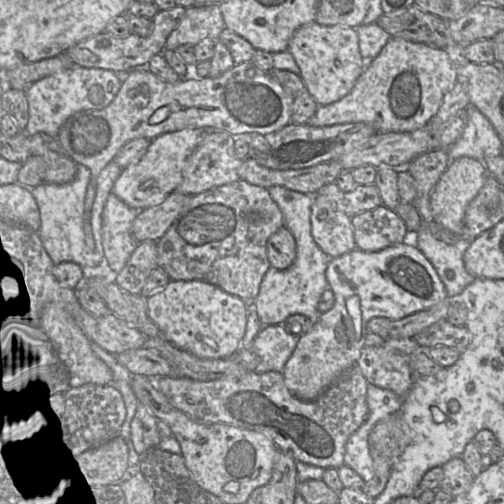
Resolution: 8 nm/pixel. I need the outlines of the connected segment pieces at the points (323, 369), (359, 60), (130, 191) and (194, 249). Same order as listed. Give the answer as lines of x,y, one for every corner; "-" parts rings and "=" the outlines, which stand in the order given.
408,238
403,243
377,252
358,248
332,258
326,269
329,288
334,293
333,307
320,315
312,329
301,336
283,369
285,383
294,396
303,401
314,401
344,372
356,366
369,334
367,326
375,317
399,320
410,314
430,308
448,298
445,286
431,262
=
316,21
309,22
294,32
288,51
300,68
306,90
319,106
346,96
366,67
366,61
360,54
356,29
348,26
324,26
=
184,128
152,139
147,151
135,162
122,169
113,184
111,193
136,210
160,204
181,183
183,165
202,141
205,133
204,129
=
244,180
214,187
191,196
172,225
156,241
157,266
166,272
170,280
208,282
239,297
252,309
261,282
270,268
267,241
282,227
285,227
283,214
267,188
252,185

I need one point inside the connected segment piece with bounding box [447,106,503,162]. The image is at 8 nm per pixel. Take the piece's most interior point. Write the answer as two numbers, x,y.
479,139

